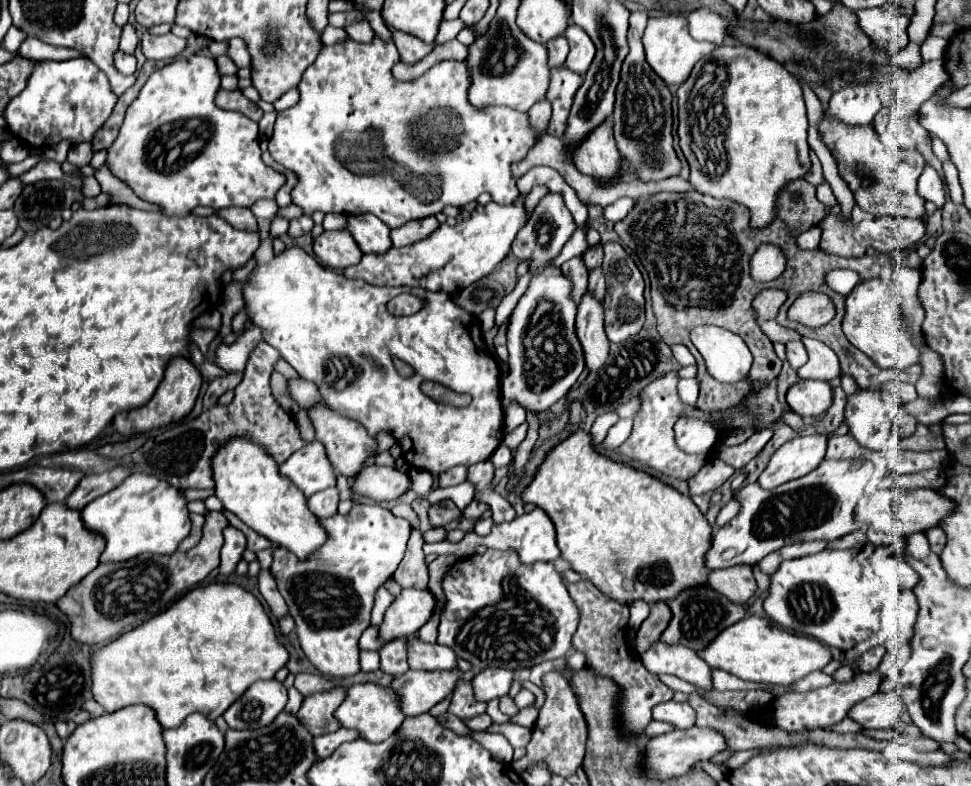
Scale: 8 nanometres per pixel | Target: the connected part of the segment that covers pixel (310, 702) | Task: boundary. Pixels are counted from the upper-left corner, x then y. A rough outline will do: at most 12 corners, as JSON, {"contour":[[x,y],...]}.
{"contour":[[346,690],[306,696],[296,716],[312,736],[336,732]]}

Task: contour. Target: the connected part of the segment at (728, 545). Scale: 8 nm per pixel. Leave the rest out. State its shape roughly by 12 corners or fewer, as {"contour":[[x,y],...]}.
{"contour":[[824,460],[774,490],[746,484],[706,566],[862,528],[870,462]]}

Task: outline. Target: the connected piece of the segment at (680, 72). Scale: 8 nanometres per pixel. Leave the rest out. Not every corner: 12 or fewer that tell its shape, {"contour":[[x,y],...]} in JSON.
{"contour":[[682,14],[650,18],[646,62],[668,86],[718,48],[694,40]]}

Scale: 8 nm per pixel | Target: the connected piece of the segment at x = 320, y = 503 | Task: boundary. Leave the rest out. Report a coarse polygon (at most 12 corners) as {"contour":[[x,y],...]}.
{"contour":[[338,488],[308,498],[308,508],[318,518],[336,514]]}

